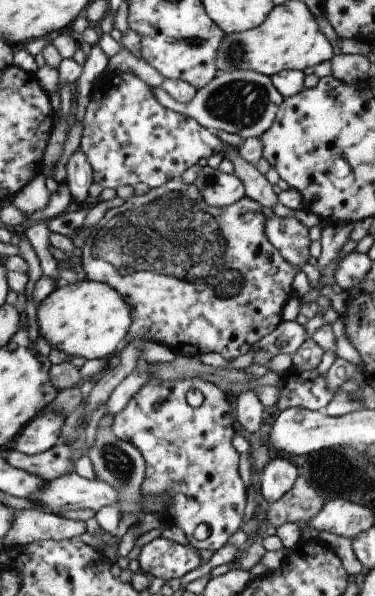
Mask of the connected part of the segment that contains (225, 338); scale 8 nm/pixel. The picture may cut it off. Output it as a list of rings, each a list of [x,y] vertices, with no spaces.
[[[179,179],[167,180],[163,185],[150,188],[140,196],[129,196],[117,209],[108,209],[103,217],[89,230],[80,247],[82,251],[80,266],[83,269],[84,279],[101,282],[112,287],[127,303],[130,309],[131,323],[127,328],[127,333],[119,345],[119,350],[123,349],[133,338],[143,338],[163,344],[176,355],[195,353],[197,355],[205,353],[220,353],[227,361],[232,361],[235,357],[243,355],[268,333],[271,333],[281,319],[281,309],[285,302],[293,296],[292,281],[297,270],[285,261],[280,253],[271,245],[264,232],[266,217],[263,216],[260,203],[253,201],[249,196],[243,196],[239,201],[222,208],[212,208],[208,206],[193,187],[185,187]]]

